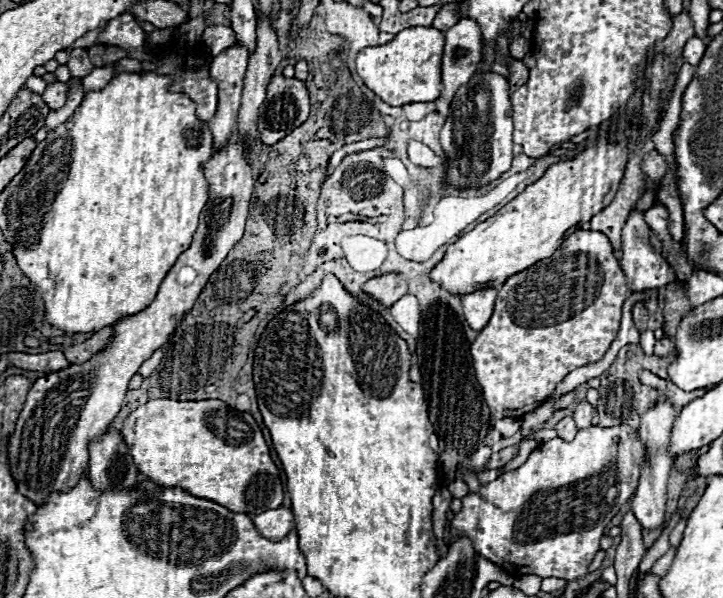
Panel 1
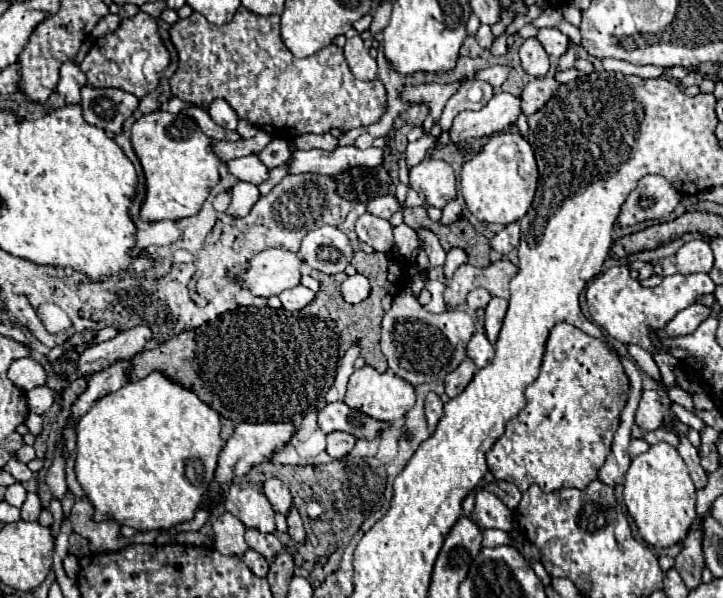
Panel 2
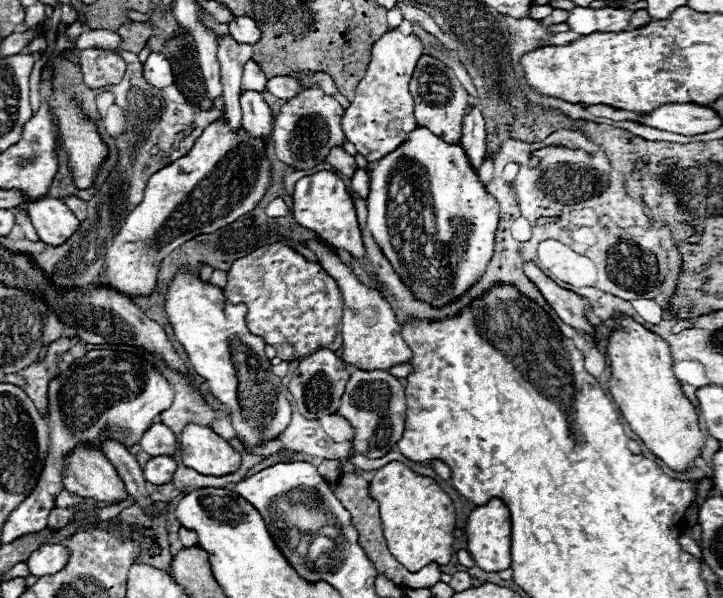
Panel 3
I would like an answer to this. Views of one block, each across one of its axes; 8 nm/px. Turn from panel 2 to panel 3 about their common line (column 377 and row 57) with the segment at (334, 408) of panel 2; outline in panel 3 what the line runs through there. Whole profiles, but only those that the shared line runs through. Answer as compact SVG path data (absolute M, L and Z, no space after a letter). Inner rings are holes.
M422 54L410 80L410 94L414 98L414 116L418 126L430 128L430 132L434 132L446 142L460 142L462 116L466 114L472 98L444 62L430 54Z

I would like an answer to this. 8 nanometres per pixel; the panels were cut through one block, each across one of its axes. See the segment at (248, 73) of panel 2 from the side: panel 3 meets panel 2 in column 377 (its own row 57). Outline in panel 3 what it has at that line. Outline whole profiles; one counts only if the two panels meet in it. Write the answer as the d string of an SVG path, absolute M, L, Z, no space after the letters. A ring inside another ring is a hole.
M90 48L80 50L80 68L84 86L90 90L118 84L124 76L126 64L116 50L102 50Z

